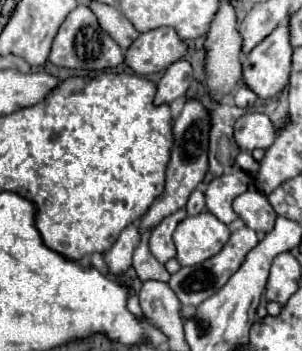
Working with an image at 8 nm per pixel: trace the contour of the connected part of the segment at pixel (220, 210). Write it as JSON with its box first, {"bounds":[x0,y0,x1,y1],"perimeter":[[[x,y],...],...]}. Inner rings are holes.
{"bounds":[206,171,252,225],"perimeter":[[[226,171],[222,177],[216,177],[206,189],[206,209],[216,215],[222,223],[230,225],[238,219],[238,213],[232,209],[232,201],[250,189],[252,177],[244,171]]]}

